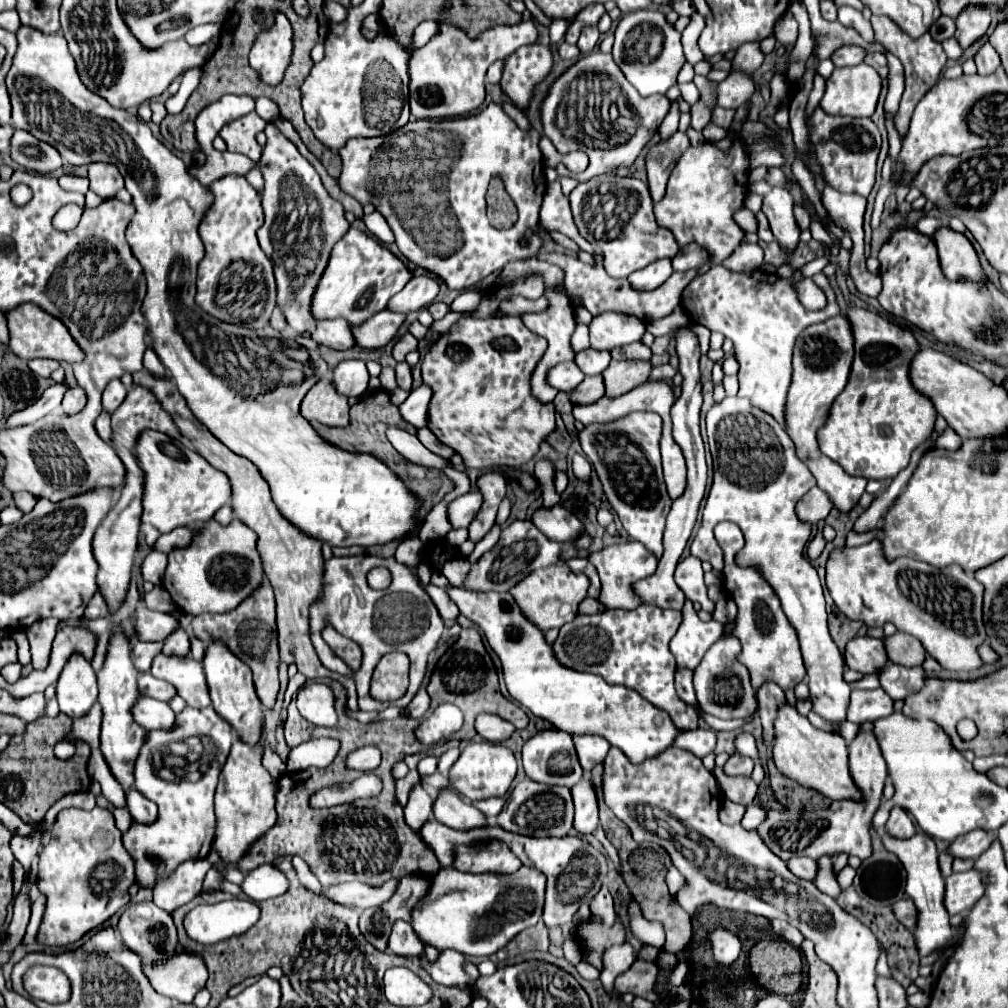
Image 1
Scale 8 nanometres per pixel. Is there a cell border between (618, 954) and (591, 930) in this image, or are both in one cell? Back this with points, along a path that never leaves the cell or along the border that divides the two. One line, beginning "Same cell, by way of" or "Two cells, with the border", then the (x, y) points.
Two cells, with the border (601, 970), (601, 956), (602, 953), (605, 951), (605, 948), (607, 946), (610, 946), (611, 944), (624, 944), (626, 942)

